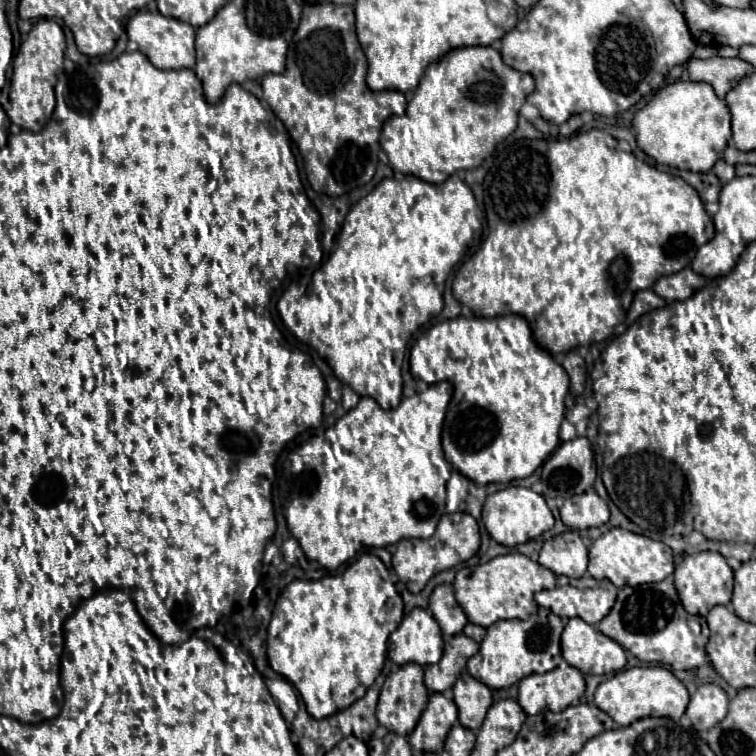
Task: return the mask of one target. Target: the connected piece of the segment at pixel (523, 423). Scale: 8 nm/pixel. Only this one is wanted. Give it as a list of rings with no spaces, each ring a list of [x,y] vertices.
[[[522,316],[444,320],[427,329],[414,342],[409,356],[410,372],[426,384],[448,381],[454,386],[454,400],[460,414],[446,414],[442,446],[446,460],[476,484],[510,482],[530,476],[560,444],[558,430],[564,420],[564,396],[568,374],[554,358],[532,340],[532,330]]]

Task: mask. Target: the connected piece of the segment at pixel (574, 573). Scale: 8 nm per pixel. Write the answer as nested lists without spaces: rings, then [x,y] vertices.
[[[568,530],[544,542],[538,562],[556,576],[564,574],[568,578],[580,578],[586,574],[588,548],[576,532]]]

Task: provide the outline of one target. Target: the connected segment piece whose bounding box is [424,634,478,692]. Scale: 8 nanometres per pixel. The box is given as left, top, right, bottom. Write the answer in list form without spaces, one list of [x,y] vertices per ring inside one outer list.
[[[456,634],[446,640],[444,656],[438,664],[430,664],[424,670],[426,688],[432,692],[444,692],[454,686],[458,674],[464,668],[464,662],[478,652],[478,644],[466,634]]]

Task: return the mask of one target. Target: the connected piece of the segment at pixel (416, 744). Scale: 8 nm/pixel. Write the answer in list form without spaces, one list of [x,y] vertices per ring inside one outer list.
[[[432,694],[418,726],[408,736],[410,746],[414,750],[440,754],[444,748],[446,734],[456,720],[458,720],[458,710],[450,694]]]

